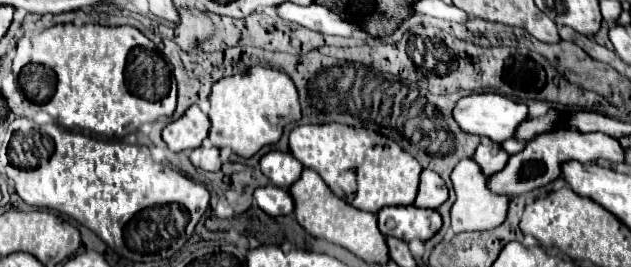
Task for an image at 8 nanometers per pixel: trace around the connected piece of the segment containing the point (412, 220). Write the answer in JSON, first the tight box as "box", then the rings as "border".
{"box":[377,206,441,242],"border":[[[387,206],[377,212],[379,230],[383,236],[395,236],[405,242],[419,238],[429,240],[441,228],[437,210],[421,210],[417,206]]]}

